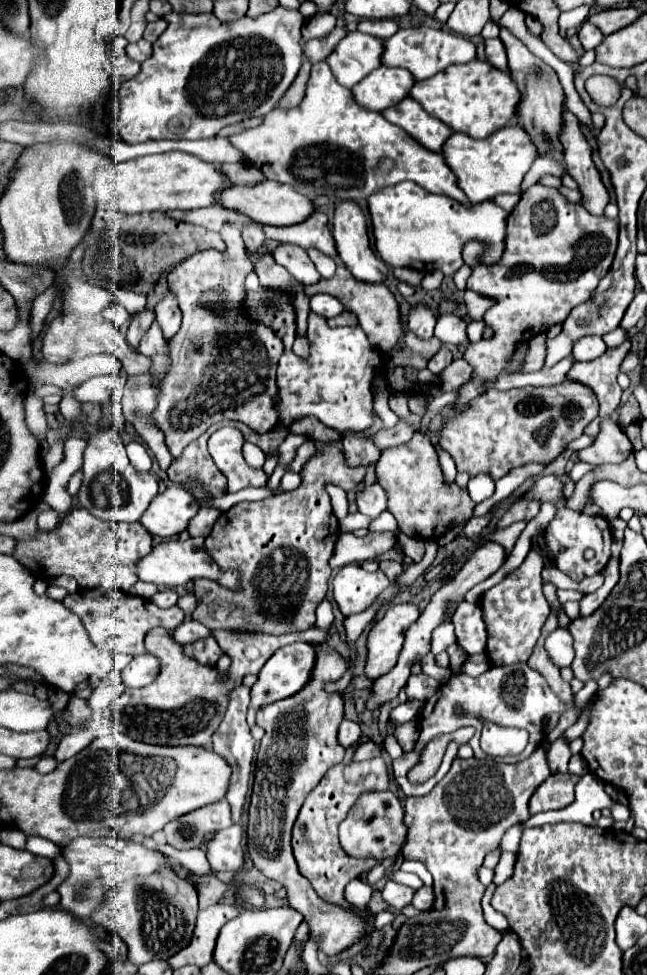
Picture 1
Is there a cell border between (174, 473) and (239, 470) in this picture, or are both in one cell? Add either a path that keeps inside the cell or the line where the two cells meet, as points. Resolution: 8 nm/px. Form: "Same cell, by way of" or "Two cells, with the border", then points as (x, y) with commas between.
Two cells, with the border (228, 424), (215, 431), (208, 440), (208, 450), (215, 465), (227, 477), (228, 492)

